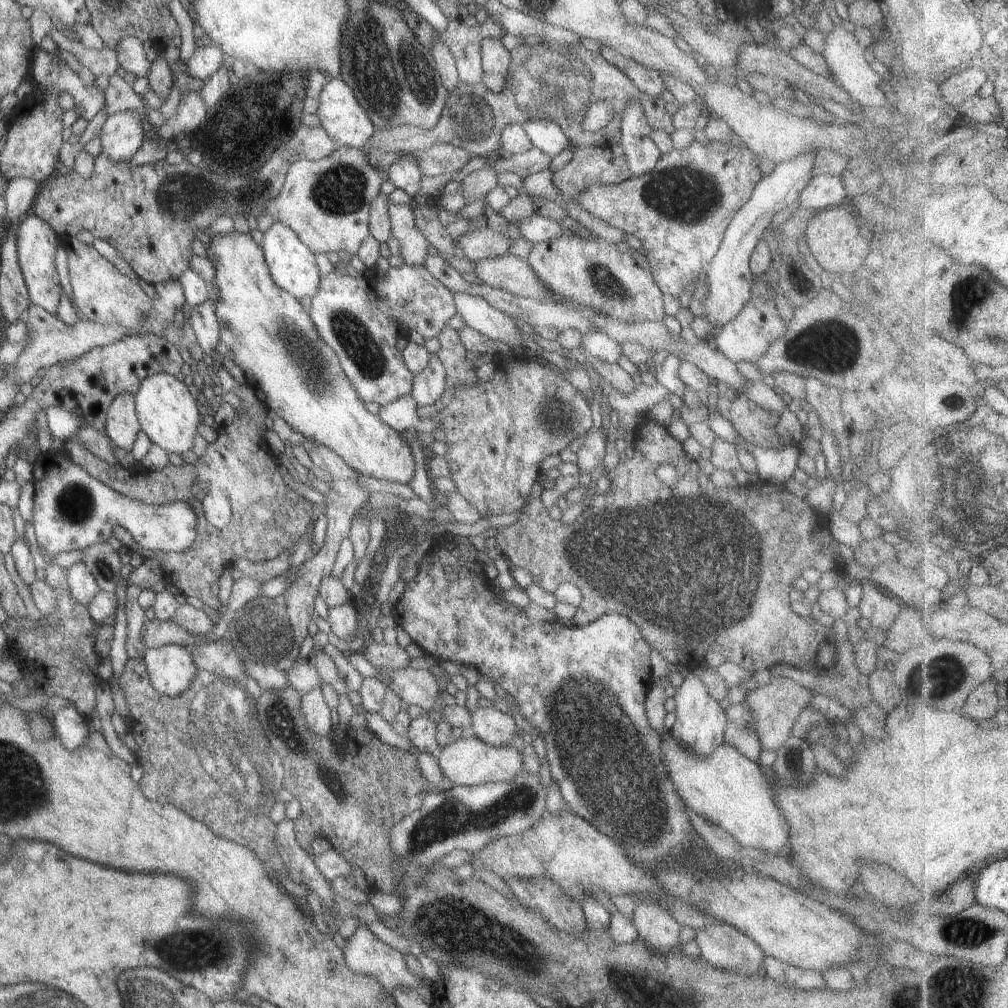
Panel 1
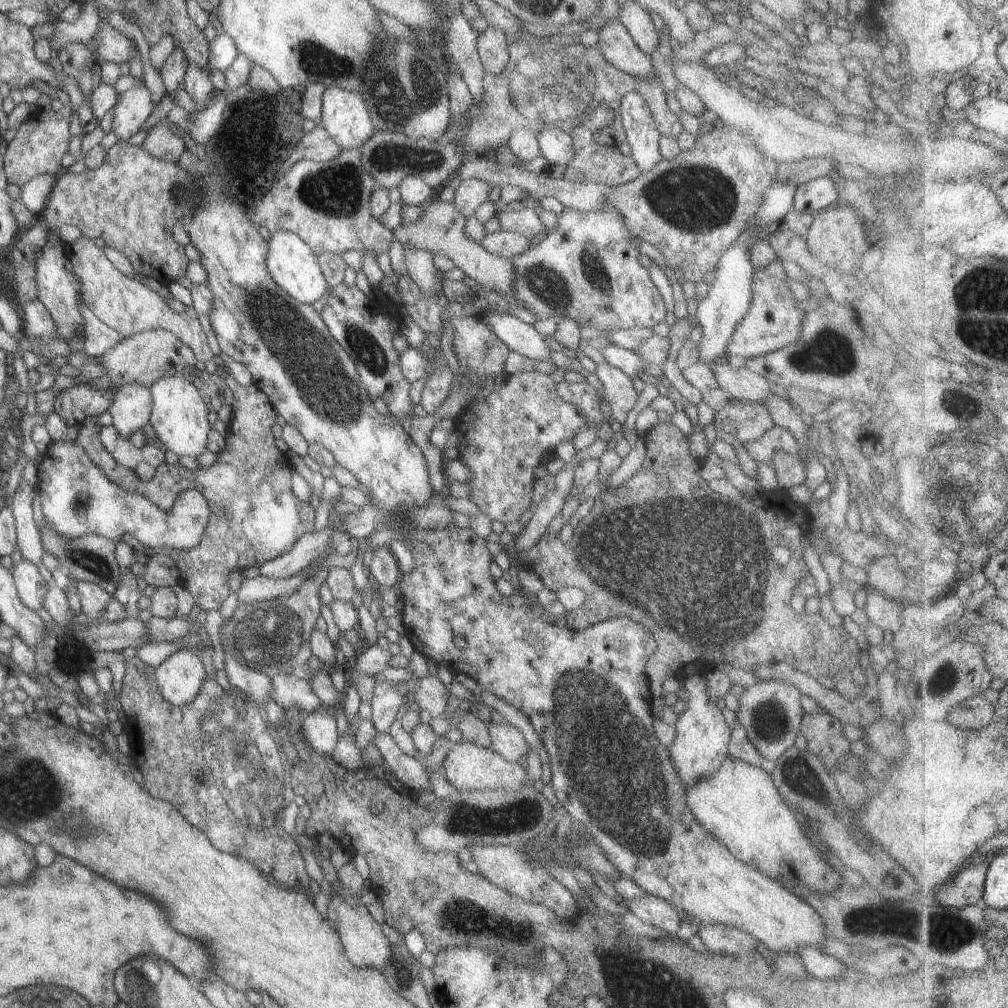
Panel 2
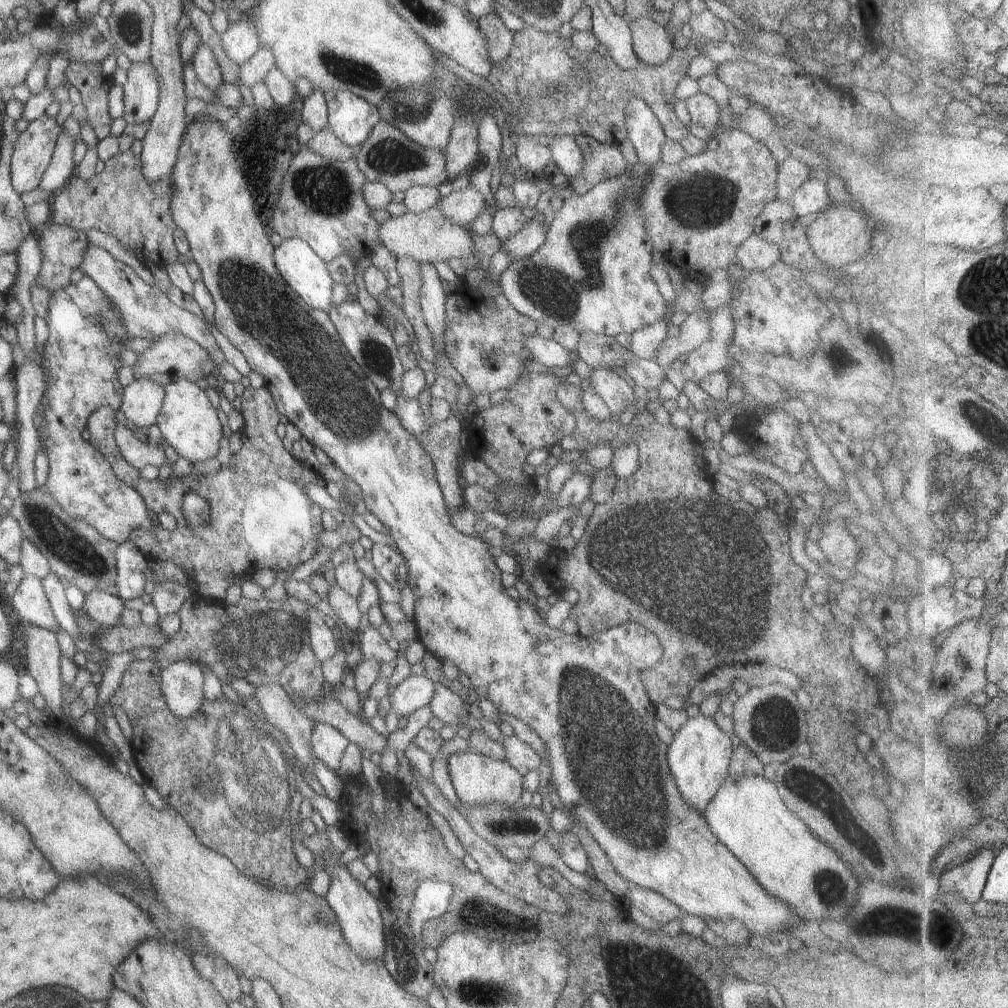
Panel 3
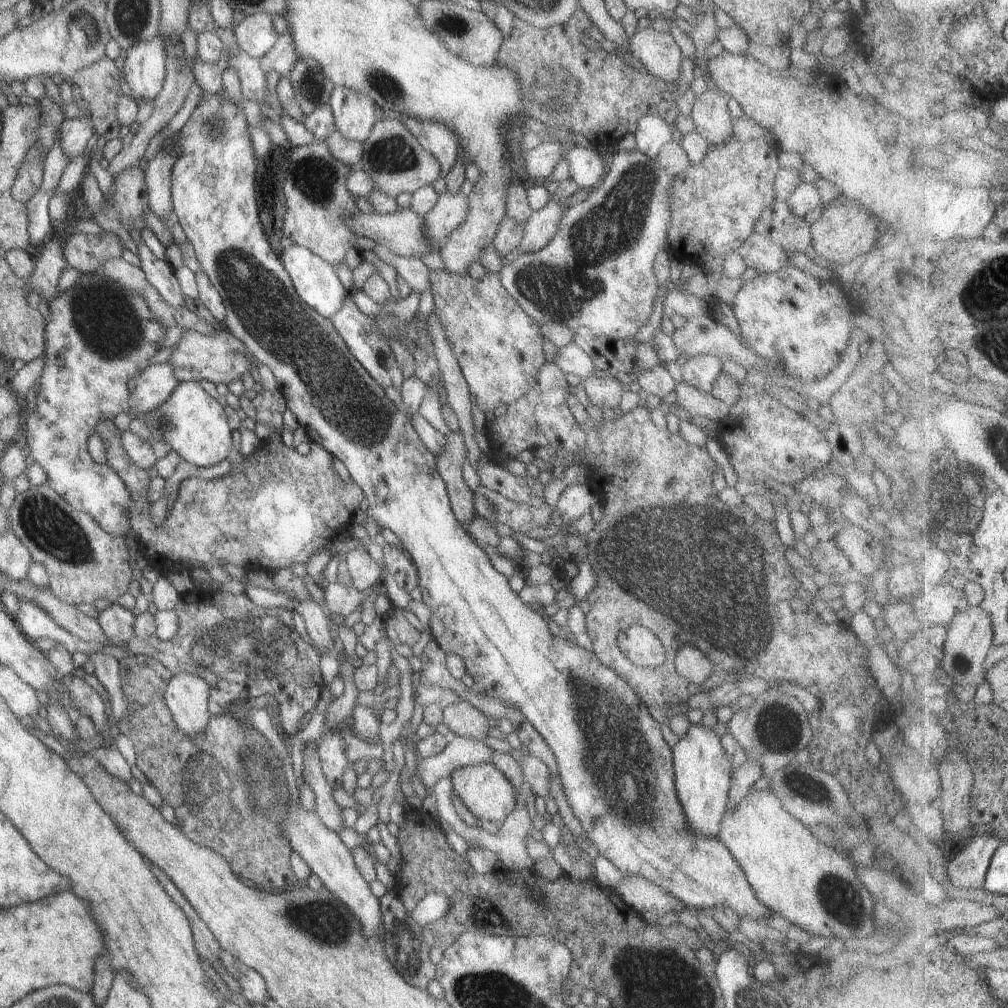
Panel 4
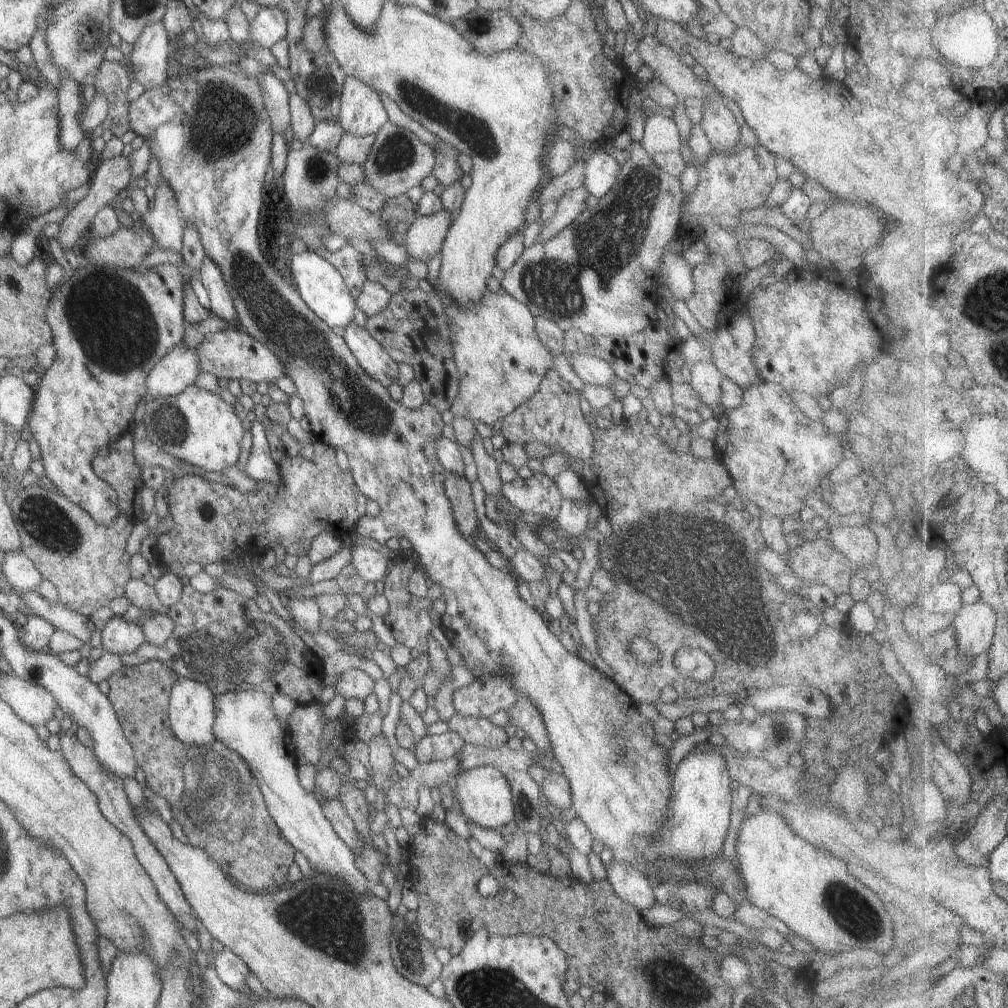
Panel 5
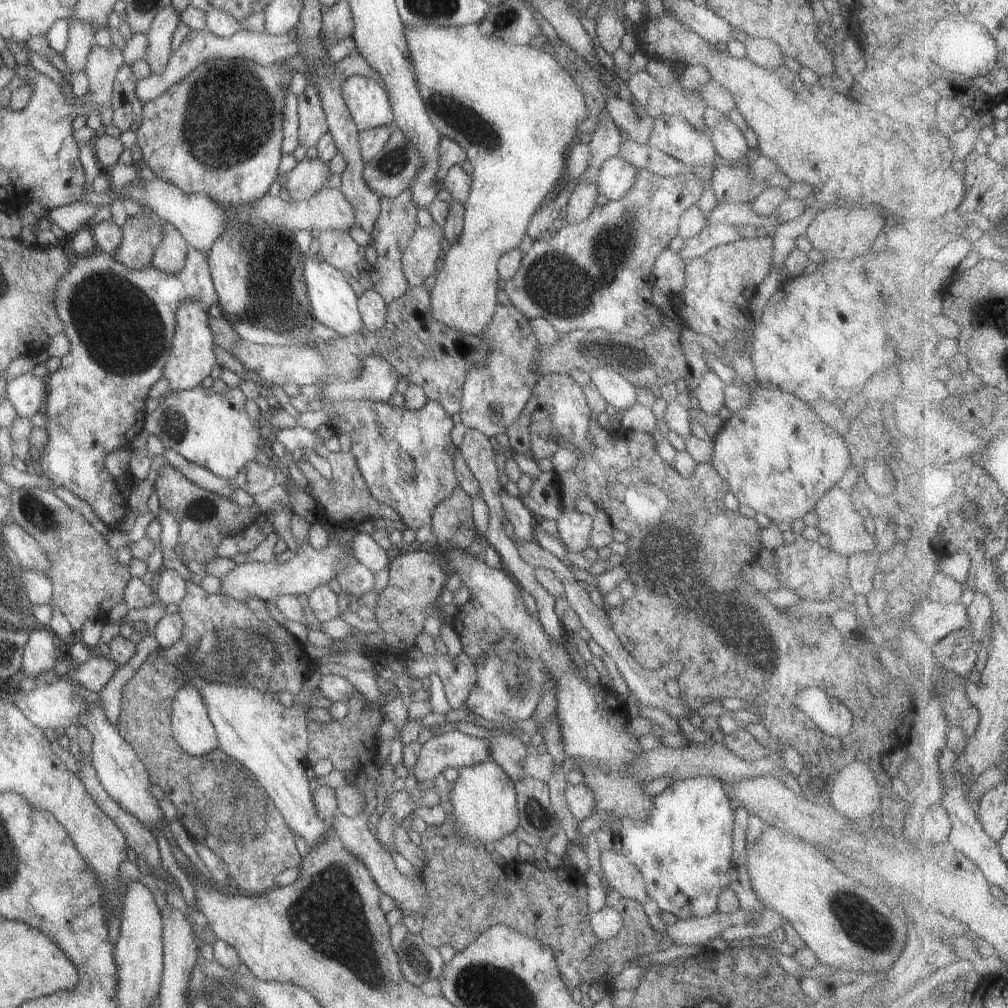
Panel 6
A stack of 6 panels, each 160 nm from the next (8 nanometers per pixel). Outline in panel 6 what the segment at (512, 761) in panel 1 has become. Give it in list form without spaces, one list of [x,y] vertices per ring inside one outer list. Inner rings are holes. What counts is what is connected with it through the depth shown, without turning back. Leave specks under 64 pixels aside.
[[[491,760],[459,769],[449,792],[457,838],[484,846],[513,833],[519,823],[513,784],[501,767]]]

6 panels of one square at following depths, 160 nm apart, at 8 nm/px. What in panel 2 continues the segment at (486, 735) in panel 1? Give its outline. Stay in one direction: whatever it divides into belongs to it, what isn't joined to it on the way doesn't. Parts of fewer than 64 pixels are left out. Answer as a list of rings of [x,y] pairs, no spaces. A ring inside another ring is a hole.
[[[489,722],[485,726],[490,738],[489,749],[507,762],[518,764],[519,760],[523,760],[523,756],[527,754],[528,746],[523,735],[515,726],[509,725],[508,722],[503,724]]]

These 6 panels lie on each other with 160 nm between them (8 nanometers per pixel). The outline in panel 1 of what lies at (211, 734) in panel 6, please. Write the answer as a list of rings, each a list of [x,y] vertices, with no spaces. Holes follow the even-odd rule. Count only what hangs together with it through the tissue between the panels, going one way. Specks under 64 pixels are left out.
[[[169,644],[145,648],[141,661],[151,688],[161,695],[181,694],[195,676],[196,668],[185,647]]]

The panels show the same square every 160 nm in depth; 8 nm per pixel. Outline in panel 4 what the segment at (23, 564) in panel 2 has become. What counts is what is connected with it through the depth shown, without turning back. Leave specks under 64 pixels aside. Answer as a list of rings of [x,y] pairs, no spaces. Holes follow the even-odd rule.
[[[21,599],[18,600],[17,606],[17,614],[12,618],[27,639],[33,641],[36,638],[50,638],[68,649],[71,648],[71,642],[75,642],[75,637],[65,629],[59,628],[44,610],[35,603]]]

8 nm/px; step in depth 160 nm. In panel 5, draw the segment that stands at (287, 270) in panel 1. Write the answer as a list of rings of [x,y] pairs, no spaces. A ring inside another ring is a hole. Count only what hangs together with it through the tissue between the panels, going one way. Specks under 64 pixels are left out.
[[[310,249],[295,253],[289,260],[289,270],[293,284],[297,288],[297,294],[305,302],[305,306],[322,320],[329,328],[335,326],[347,326],[352,322],[353,310],[355,310],[354,298],[349,294],[348,288],[344,286],[343,279],[339,273],[325,260],[319,256],[315,250]]]

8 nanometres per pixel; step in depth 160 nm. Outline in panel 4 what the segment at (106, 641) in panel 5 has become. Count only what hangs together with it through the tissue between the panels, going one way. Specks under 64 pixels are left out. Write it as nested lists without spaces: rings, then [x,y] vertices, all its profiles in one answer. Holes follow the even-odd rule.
[[[115,603],[108,604],[107,608],[100,610],[96,621],[110,644],[120,648],[125,647],[135,637],[132,629],[133,614],[130,610],[124,609]]]

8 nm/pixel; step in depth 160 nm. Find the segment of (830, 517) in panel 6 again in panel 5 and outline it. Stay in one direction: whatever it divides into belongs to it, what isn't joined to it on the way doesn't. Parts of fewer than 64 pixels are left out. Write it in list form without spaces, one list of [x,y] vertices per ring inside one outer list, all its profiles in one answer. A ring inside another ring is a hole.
[[[833,526],[829,532],[828,543],[841,554],[844,554],[857,568],[867,566],[875,552],[877,542],[869,528],[862,526]]]

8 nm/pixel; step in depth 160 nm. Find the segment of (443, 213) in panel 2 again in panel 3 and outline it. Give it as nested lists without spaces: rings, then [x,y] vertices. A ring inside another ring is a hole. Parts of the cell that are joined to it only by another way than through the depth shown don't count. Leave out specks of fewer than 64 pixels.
[[[436,204],[418,214],[405,213],[390,217],[377,228],[381,245],[395,258],[408,257],[417,262],[443,262],[450,258],[459,259],[463,264],[478,266],[473,254],[473,236],[467,228],[451,224]]]

